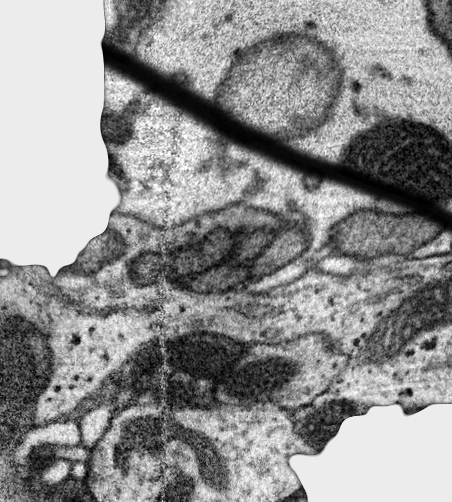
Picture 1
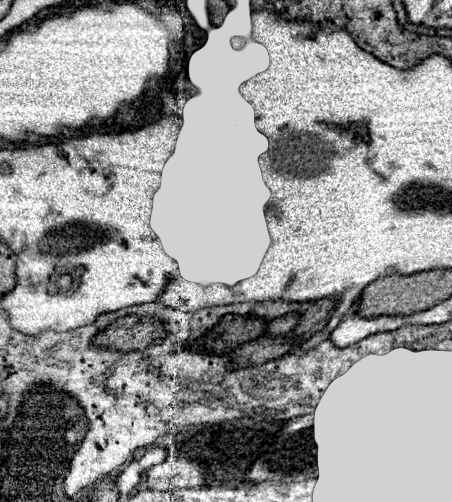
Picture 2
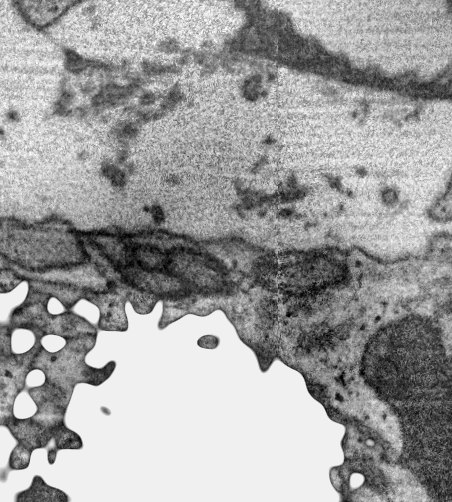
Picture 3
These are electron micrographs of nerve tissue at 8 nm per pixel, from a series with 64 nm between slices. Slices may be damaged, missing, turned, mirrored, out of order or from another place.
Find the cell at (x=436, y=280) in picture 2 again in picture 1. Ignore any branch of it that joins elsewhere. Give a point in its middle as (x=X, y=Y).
(x=364, y=235)

